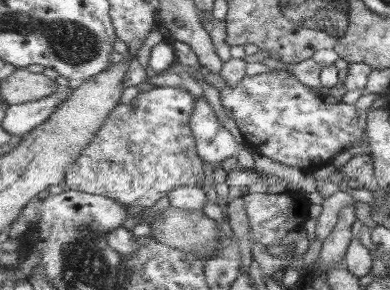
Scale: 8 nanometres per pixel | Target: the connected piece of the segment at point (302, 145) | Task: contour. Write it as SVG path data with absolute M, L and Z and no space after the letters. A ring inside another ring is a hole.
M290 64L280 70L274 69L272 74L245 75L234 87L230 87L230 83L224 77L208 72L207 67L202 65L199 66L199 73L210 86L221 92L221 105L226 110L234 112L237 127L245 143L260 156L266 156L274 162L300 168L304 172L312 172L325 164L331 164L338 155L342 155L344 151L357 145L363 137L367 137L367 131L362 131L360 125L355 122L357 116L353 103L340 103L338 107L324 105L324 101L318 95L314 95L310 88L292 76Z

